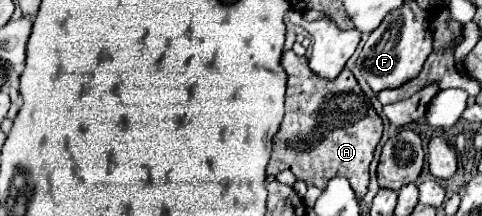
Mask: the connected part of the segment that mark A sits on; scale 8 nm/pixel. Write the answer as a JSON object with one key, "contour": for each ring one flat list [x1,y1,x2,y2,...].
{"contour":[[292,50,282,54,282,66,288,74,288,90,286,90,286,114,282,128,274,136,274,146,272,146,272,158,266,168,268,174,278,174,282,170,292,170,298,180,304,180,310,186,326,188,326,184,334,176,344,176,354,194,356,200,362,200,368,192,368,166,374,156,374,148,378,146,382,138,382,120,368,102,366,94,358,86,356,78,348,68,340,72,340,76,332,82,320,80,316,74,310,72,308,68,308,58,306,56,296,56]]}

